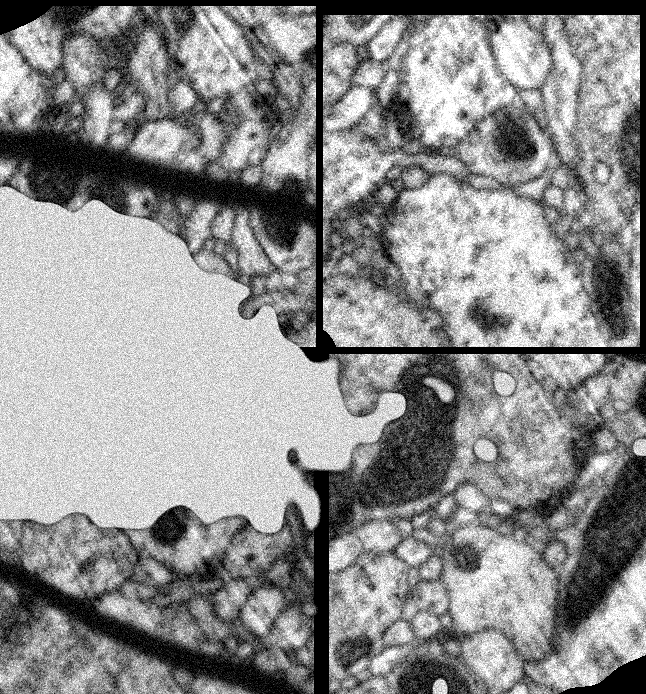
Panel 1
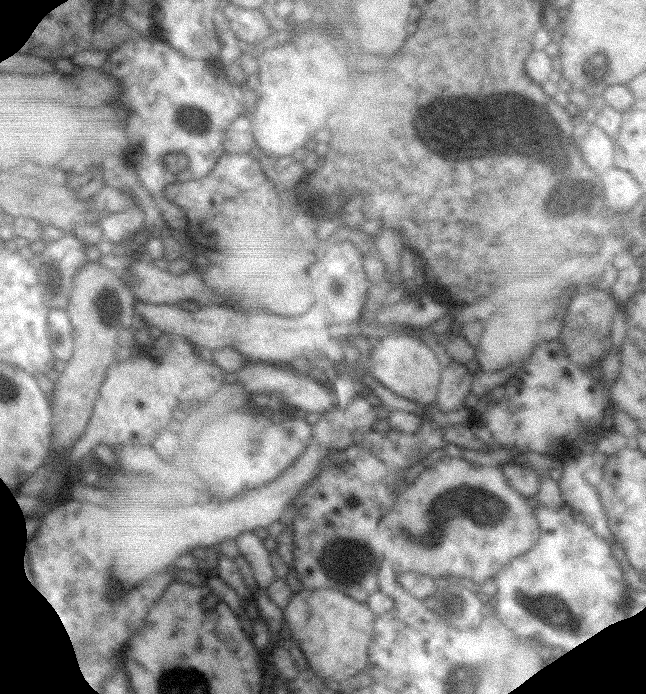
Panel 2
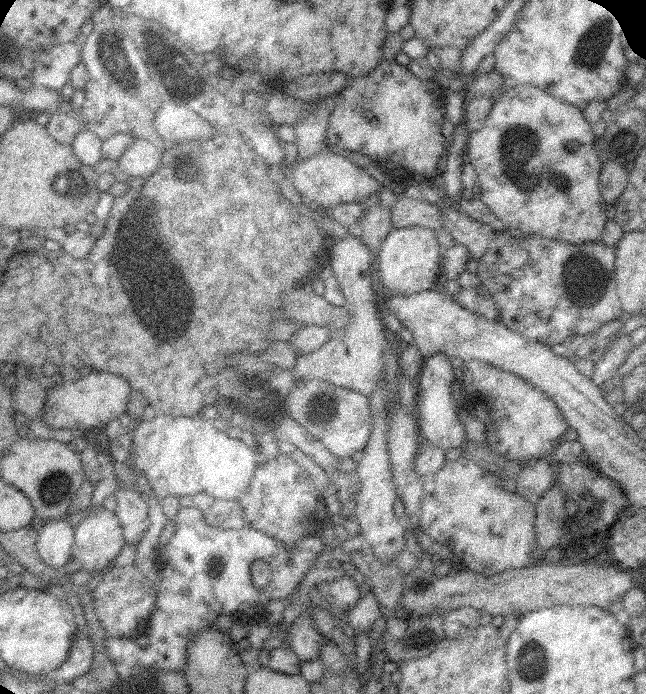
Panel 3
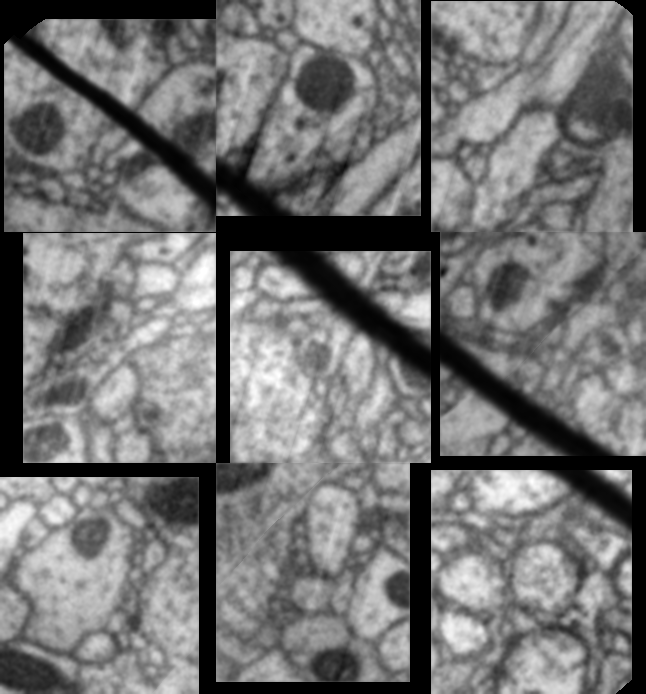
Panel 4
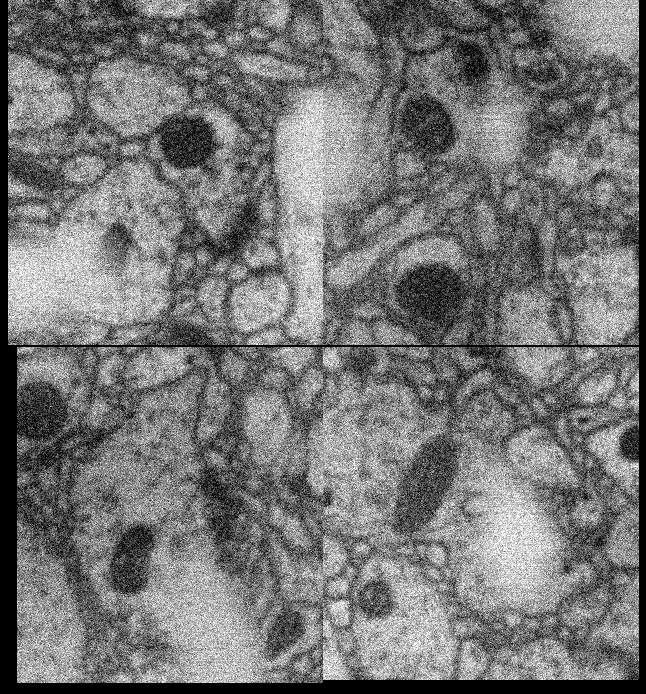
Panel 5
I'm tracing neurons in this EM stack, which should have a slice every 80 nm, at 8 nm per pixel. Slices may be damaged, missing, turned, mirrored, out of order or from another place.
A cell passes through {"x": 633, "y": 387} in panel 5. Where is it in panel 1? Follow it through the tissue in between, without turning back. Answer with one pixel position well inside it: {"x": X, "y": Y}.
{"x": 259, "y": 612}

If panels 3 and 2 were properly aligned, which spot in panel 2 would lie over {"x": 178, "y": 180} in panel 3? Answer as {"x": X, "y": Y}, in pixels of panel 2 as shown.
{"x": 564, "y": 178}

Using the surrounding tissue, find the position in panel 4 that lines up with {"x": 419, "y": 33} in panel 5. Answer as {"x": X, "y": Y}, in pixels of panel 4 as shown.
{"x": 558, "y": 222}

